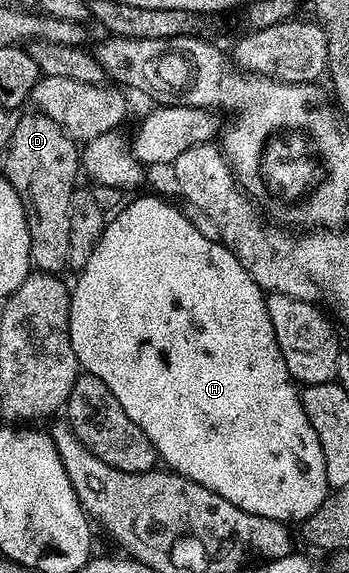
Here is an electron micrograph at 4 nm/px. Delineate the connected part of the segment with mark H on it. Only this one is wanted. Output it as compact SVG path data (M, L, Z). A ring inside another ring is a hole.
M136 197L127 202L115 214L116 217L107 222L102 231L102 235L98 239L98 243L94 247L94 255L90 255L90 259L86 263L86 267L79 270L76 286L73 284L70 289L68 299L68 330L70 331L70 343L74 347L74 355L76 356L77 366L83 372L94 375L98 379L102 379L102 383L106 383L106 387L110 387L110 391L114 395L114 399L118 399L118 403L122 403L122 411L126 411L126 415L130 415L130 419L134 419L138 423L138 427L142 427L142 431L150 439L150 443L154 443L159 460L164 461L169 470L178 473L180 476L190 479L194 483L198 483L202 487L206 487L210 491L214 491L218 495L222 495L222 499L226 499L230 503L234 503L234 507L242 507L242 511L253 513L259 517L266 519L274 519L275 521L283 521L285 523L303 523L307 521L310 515L314 515L314 511L318 511L318 507L322 507L322 503L329 495L328 480L326 479L326 463L322 455L322 447L318 443L318 435L314 435L314 427L310 427L310 419L306 419L306 411L300 402L300 389L297 382L292 380L290 371L286 367L286 359L282 355L282 351L278 347L278 339L274 335L274 323L270 323L270 311L268 310L268 297L265 290L261 289L260 284L250 276L246 271L246 267L242 267L242 263L236 256L229 251L228 246L219 240L211 241L206 239L206 235L202 235L202 231L198 231L198 227L194 227L194 223L184 213L183 208L178 204L171 205L168 201L163 201L160 197Z

